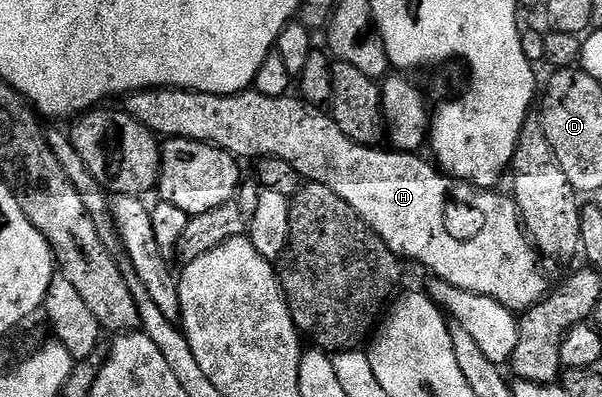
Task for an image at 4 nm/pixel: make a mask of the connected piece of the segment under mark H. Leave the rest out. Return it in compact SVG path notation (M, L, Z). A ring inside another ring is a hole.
M141 89L138 93L128 94L124 101L123 108L125 112L130 113L139 123L143 123L143 127L147 127L152 133L156 133L158 138L186 137L187 139L195 139L196 141L202 141L208 145L219 147L223 151L233 154L238 159L244 159L244 157L253 157L252 159L274 157L275 159L283 159L287 163L291 163L291 167L295 167L297 174L305 181L323 183L323 187L331 187L331 191L335 191L335 195L339 195L339 199L343 199L343 203L347 203L347 207L351 207L351 211L355 211L355 215L359 215L363 219L363 223L367 223L370 229L376 231L385 240L387 247L398 259L404 259L406 262L408 262L407 260L418 261L423 268L430 269L434 273L432 276L438 281L445 281L449 285L454 285L456 289L471 291L475 295L490 297L499 302L503 307L514 311L524 311L531 308L532 305L539 304L550 292L551 284L549 285L544 271L541 270L540 263L542 264L542 262L539 260L539 254L522 226L521 214L518 213L517 203L513 200L512 196L505 194L504 197L503 194L497 193L501 191L486 191L478 189L476 185L454 180L448 173L438 168L432 160L429 160L430 162L424 161L421 155L417 153L398 153L390 151L388 148L385 148L385 150L381 149L382 147L355 143L351 139L347 139L347 135L343 135L343 131L339 131L339 127L333 122L332 116L328 112L305 104L300 96L286 95L283 97L272 97L271 95L263 95L256 91L232 93L231 95L215 95L214 93L197 93L194 89Z

